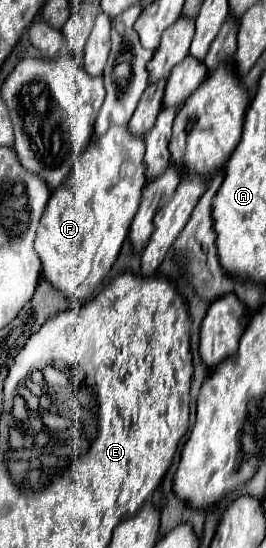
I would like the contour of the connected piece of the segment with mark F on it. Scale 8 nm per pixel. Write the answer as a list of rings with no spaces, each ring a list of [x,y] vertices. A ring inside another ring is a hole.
[[[111,126],[101,138],[93,138],[89,142],[85,154],[81,154],[81,160],[73,168],[71,176],[57,190],[53,190],[47,208],[41,216],[41,224],[37,228],[35,252],[41,258],[43,276],[49,278],[49,282],[69,298],[85,300],[87,294],[91,296],[111,270],[113,262],[117,260],[121,244],[127,238],[131,220],[141,202],[141,190],[147,182],[143,154],[143,136],[131,134],[127,126]]]

